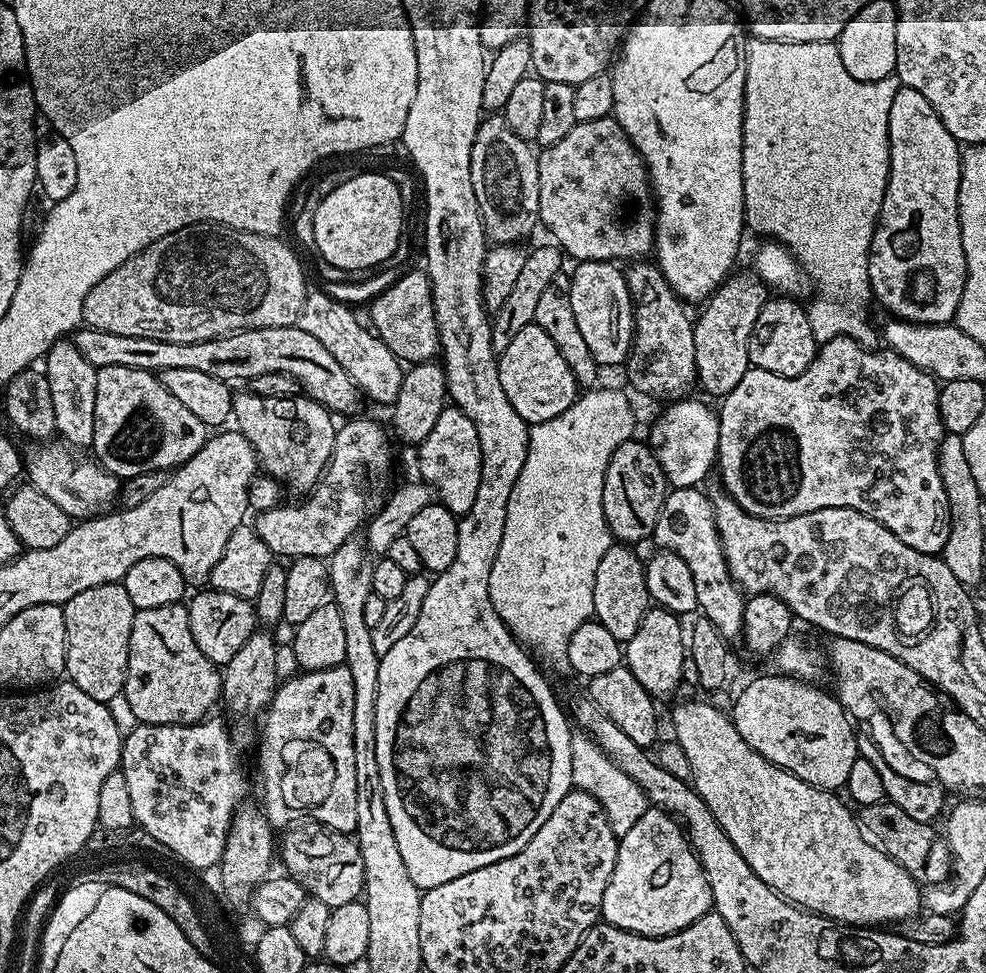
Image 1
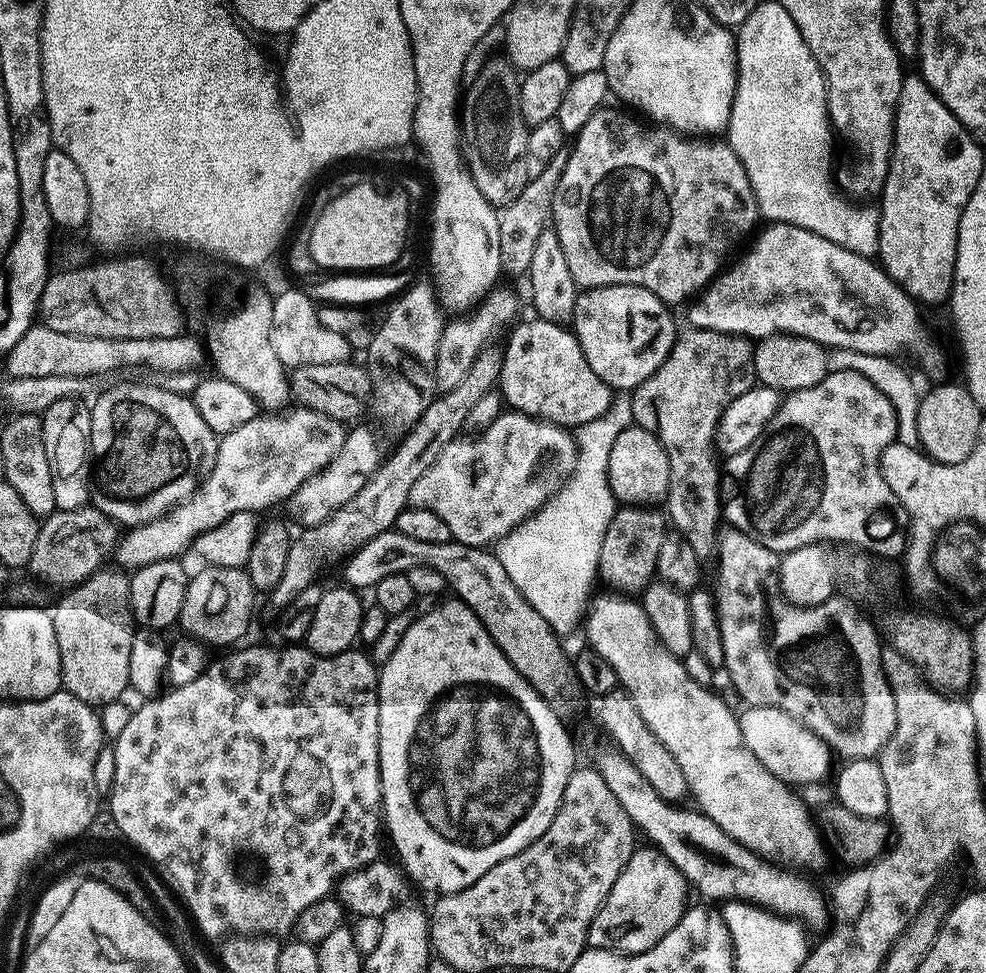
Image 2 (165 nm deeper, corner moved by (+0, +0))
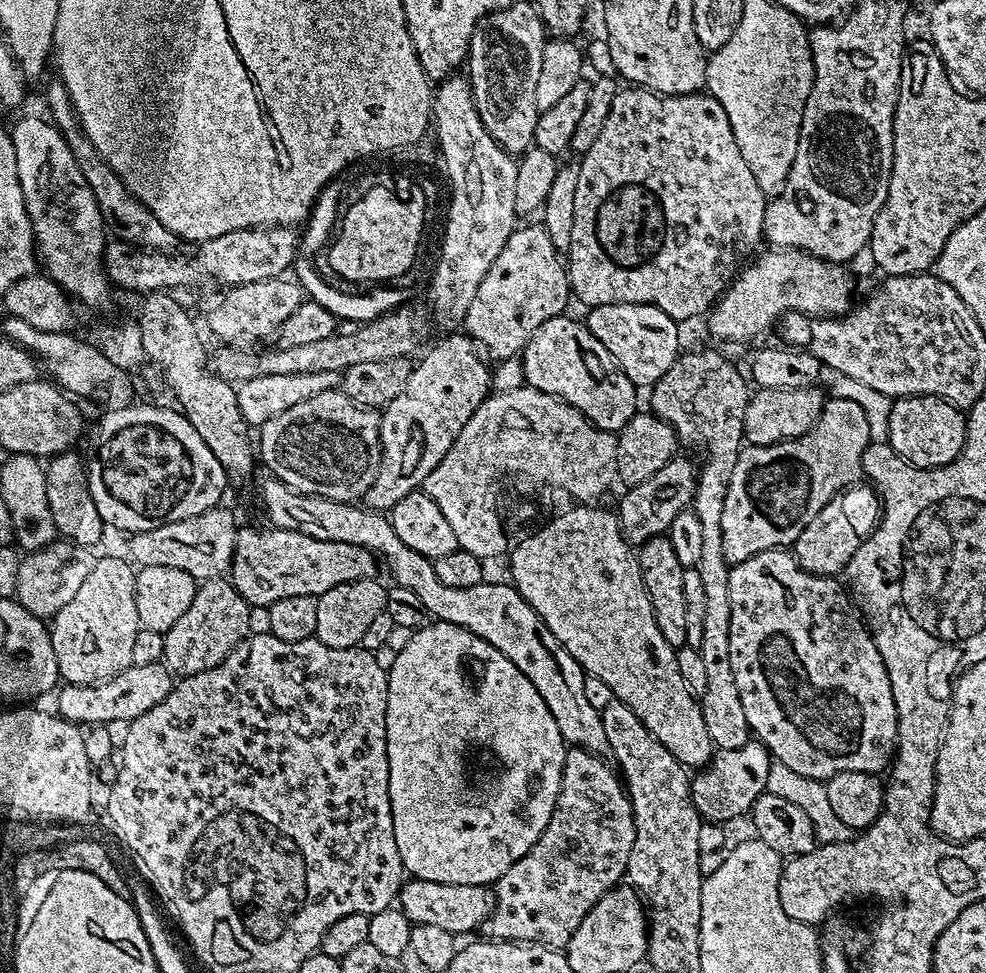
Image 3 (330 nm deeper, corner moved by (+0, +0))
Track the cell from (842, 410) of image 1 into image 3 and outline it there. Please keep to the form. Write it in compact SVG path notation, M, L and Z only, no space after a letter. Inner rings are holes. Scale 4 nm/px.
M846 398L827 399L824 403L824 409L820 412L820 417L816 419L816 424L806 434L802 434L793 440L780 440L776 444L758 444L755 446L741 447L740 457L734 466L734 478L730 478L730 486L726 490L726 507L722 510L722 554L726 554L729 565L741 564L746 558L750 558L759 552L765 552L771 548L787 549L789 546L795 545L798 534L802 534L802 530L806 530L806 526L810 526L810 522L814 522L816 515L822 510L822 506L826 506L841 492L859 485L862 480L862 454L867 450L872 436L872 424L869 413L865 412L863 406L856 401L847 401Z

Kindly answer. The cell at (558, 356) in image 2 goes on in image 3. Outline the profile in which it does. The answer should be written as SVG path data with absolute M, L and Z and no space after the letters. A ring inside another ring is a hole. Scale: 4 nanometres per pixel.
M561 314L542 322L534 330L534 338L525 346L522 353L524 361L524 383L529 388L537 388L558 397L562 402L574 406L603 432L619 433L620 429L636 415L637 385L626 378L626 374L614 362L610 350L590 334L587 323L571 320L568 314Z

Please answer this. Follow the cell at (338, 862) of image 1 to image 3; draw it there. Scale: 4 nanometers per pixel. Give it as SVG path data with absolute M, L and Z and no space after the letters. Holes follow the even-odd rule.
M412 878L400 889L398 907L413 924L439 926L460 938L463 937L463 932L483 929L486 918L492 915L495 901L495 891L486 884L447 884Z

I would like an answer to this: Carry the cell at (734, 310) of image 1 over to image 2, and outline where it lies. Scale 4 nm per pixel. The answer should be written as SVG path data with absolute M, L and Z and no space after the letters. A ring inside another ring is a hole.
M694 327L687 331L677 335L666 362L662 362L646 382L631 389L632 422L635 427L650 430L650 434L662 442L662 450L666 450L670 462L667 519L671 527L673 524L676 527L673 529L690 542L697 558L708 562L716 555L716 526L722 520L722 468L714 451L716 427L726 406L754 387L754 344L746 336L731 336Z

